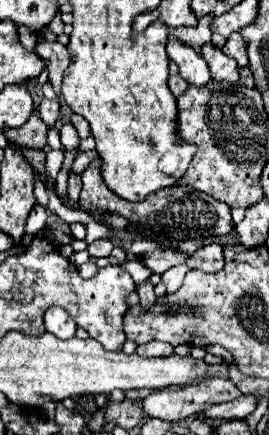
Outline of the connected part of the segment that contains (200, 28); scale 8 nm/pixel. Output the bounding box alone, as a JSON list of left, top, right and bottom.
[174,16,210,44]

